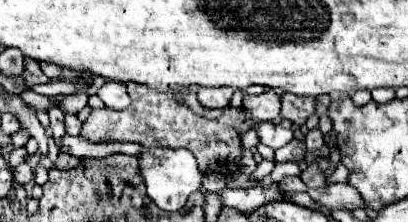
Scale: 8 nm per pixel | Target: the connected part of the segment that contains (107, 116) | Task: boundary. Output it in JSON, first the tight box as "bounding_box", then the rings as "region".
{"bounding_box":[81,83,257,173],"region":[[[137,83],[127,85],[127,93],[131,97],[131,105],[123,111],[111,111],[111,109],[93,109],[89,119],[83,123],[81,135],[89,141],[131,141],[139,143],[141,147],[171,147],[171,149],[189,149],[195,159],[201,173],[235,173],[239,171],[239,163],[243,157],[241,147],[241,133],[255,129],[257,119],[245,109],[245,107],[229,107],[225,113],[217,119],[205,119],[195,115],[191,109],[181,105],[175,99],[175,91],[157,93],[153,89],[147,89]]]}

